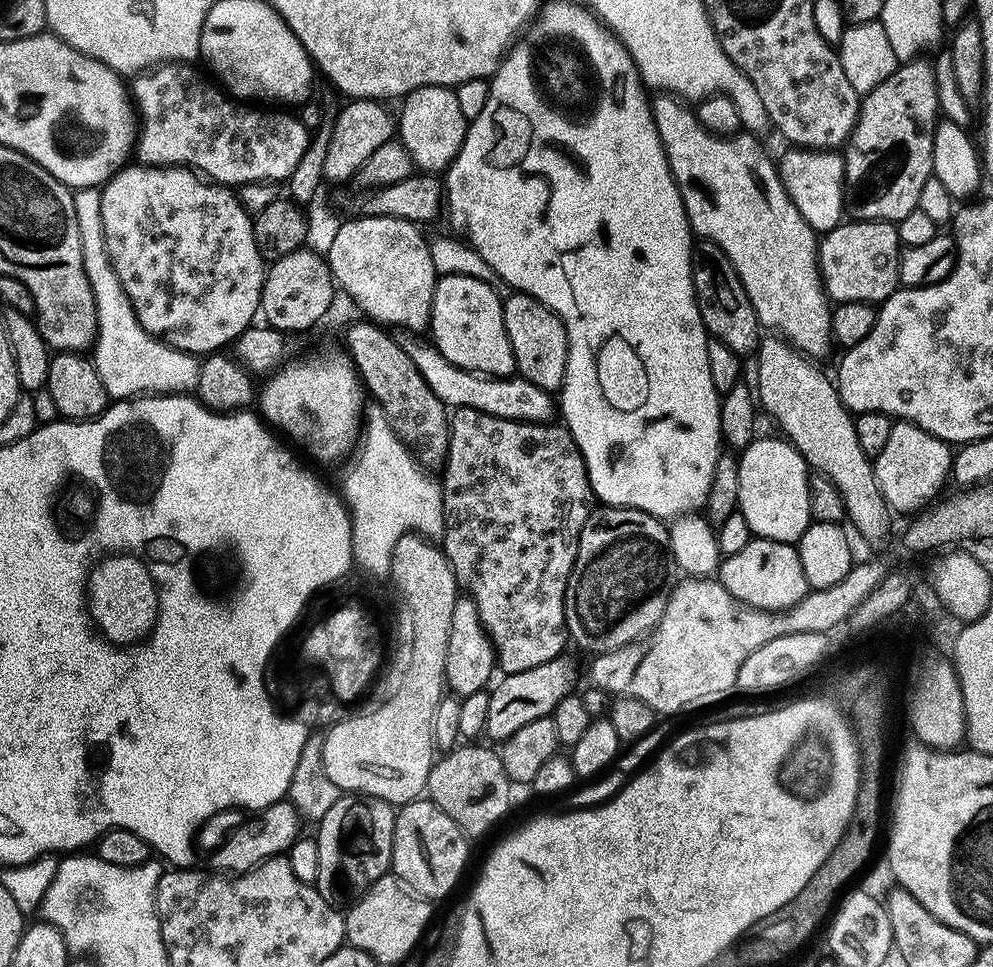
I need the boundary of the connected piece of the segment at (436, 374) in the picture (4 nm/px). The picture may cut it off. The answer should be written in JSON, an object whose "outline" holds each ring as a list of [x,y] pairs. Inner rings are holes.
{"outline":[[[408,338],[403,341],[406,354],[410,354],[410,362],[414,362],[414,366],[418,366],[418,374],[422,374],[422,378],[426,378],[426,386],[430,386],[430,390],[434,390],[434,394],[438,394],[438,398],[449,409],[457,408],[473,408],[474,410],[482,410],[491,416],[498,418],[506,418],[507,420],[521,420],[527,424],[546,424],[549,423],[557,415],[558,404],[554,399],[553,393],[542,390],[542,386],[534,386],[534,382],[525,380],[519,374],[510,376],[482,376],[479,372],[471,372],[465,368],[454,366],[431,342],[425,342],[420,338]]]}

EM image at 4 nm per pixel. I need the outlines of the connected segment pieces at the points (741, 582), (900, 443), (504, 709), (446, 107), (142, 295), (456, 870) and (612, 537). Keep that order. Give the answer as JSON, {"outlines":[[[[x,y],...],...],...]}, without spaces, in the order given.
{"outlines":[[[[753,538],[738,550],[738,554],[724,556],[720,561],[718,579],[735,600],[741,600],[752,608],[761,608],[763,612],[793,608],[810,591],[806,574],[802,574],[802,558],[797,545],[777,540]]],[[[896,420],[882,454],[872,460],[872,469],[878,490],[889,509],[905,508],[906,511],[915,513],[932,502],[930,500],[943,484],[944,476],[946,480],[951,473],[953,459],[953,449],[945,441],[908,420]]],[[[561,654],[544,662],[540,666],[530,667],[528,670],[505,673],[496,686],[489,691],[489,709],[484,723],[483,737],[492,744],[501,744],[510,738],[514,731],[536,721],[540,717],[549,716],[566,696],[573,695],[578,680],[578,666],[575,660]]],[[[424,85],[414,89],[413,92],[403,97],[404,105],[400,108],[400,144],[408,151],[408,159],[413,165],[416,164],[421,173],[440,174],[452,165],[452,159],[460,153],[462,142],[468,133],[470,121],[463,116],[461,107],[458,106],[458,98],[451,87],[442,85]]],[[[132,162],[115,172],[108,183],[100,188],[100,201],[102,202],[102,234],[106,242],[108,257],[112,263],[114,274],[118,274],[118,282],[122,290],[130,298],[134,306],[134,314],[138,322],[151,336],[163,338],[173,348],[182,352],[193,354],[216,354],[231,345],[241,336],[247,328],[253,327],[260,309],[260,292],[263,290],[263,282],[266,273],[266,261],[262,257],[259,244],[255,240],[253,217],[248,217],[249,209],[245,201],[235,196],[231,187],[215,183],[205,178],[201,173],[183,166],[141,166]]],[[[417,798],[396,812],[390,868],[419,897],[438,902],[456,888],[468,864],[469,837],[427,798]]],[[[607,506],[593,507],[592,513],[586,518],[586,526],[582,526],[582,534],[578,542],[578,554],[576,555],[576,561],[568,579],[568,589],[566,590],[566,598],[564,599],[566,626],[568,627],[568,635],[573,645],[577,644],[578,647],[585,648],[586,651],[592,652],[591,654],[612,652],[619,648],[625,648],[628,644],[634,644],[643,640],[653,628],[658,626],[658,622],[668,605],[668,595],[672,593],[674,587],[674,579],[672,580],[674,563],[669,548],[668,533],[669,529],[666,527],[665,521],[659,520],[657,516],[646,514],[642,510],[609,508]]]]}

